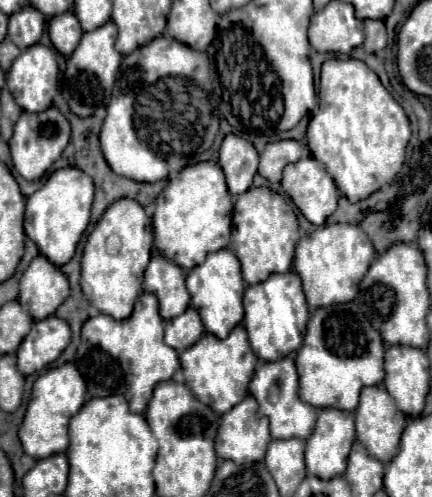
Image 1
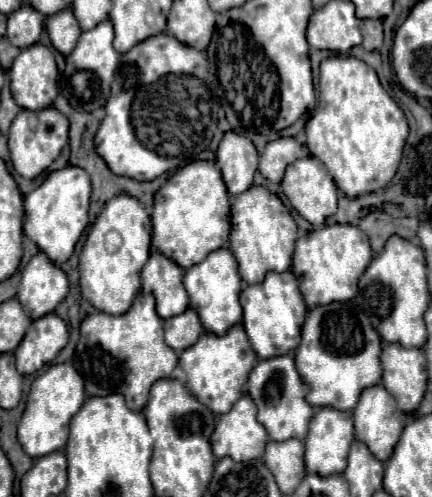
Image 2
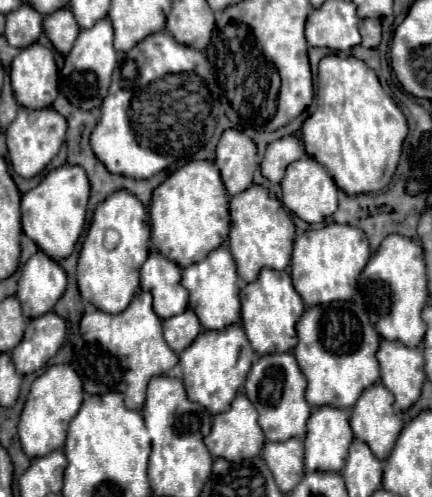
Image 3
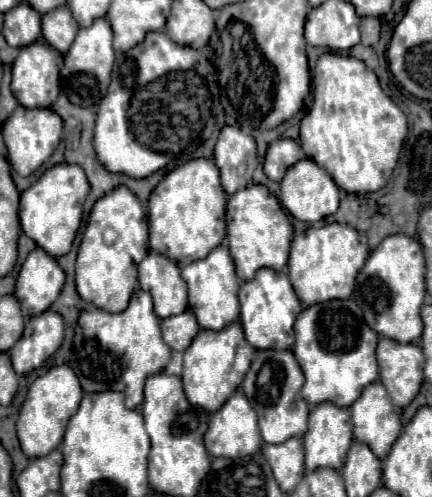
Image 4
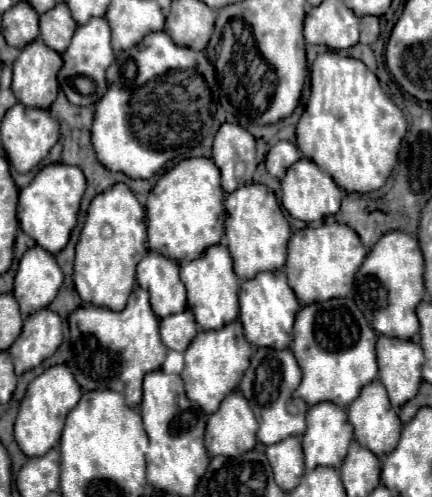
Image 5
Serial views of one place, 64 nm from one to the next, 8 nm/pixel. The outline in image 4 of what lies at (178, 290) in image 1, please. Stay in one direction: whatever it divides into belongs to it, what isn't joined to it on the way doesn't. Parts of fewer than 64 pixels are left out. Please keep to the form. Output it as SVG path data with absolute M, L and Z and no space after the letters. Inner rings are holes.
M150 252L138 266L140 288L152 294L154 312L160 318L174 316L188 308L186 284L180 278L180 268L174 260Z

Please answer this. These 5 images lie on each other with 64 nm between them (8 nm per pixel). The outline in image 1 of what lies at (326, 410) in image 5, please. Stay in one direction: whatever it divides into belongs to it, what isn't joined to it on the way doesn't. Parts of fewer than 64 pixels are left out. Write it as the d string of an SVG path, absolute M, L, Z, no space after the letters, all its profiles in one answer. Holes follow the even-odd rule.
M336 408L320 410L320 416L316 420L316 430L306 440L306 468L308 468L308 474L320 476L322 480L342 476L344 468L348 464L348 452L352 448L354 438L356 438L356 432L354 432L354 414L352 412L340 412Z

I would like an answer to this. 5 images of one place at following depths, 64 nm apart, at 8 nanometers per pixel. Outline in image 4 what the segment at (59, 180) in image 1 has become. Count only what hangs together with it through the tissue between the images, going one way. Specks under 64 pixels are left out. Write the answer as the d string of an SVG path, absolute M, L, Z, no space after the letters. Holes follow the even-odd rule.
M58 164L48 168L38 178L38 182L32 184L28 190L24 190L20 196L20 224L24 234L54 258L68 254L82 222L82 208L88 190L90 186L80 166Z

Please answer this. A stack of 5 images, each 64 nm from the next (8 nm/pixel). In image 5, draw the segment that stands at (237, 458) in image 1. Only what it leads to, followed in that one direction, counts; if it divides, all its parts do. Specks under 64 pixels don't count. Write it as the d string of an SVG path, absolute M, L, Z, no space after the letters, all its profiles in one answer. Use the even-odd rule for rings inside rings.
M234 390L208 418L206 450L210 456L242 456L256 446L256 432L258 422L252 408L240 396L240 390Z

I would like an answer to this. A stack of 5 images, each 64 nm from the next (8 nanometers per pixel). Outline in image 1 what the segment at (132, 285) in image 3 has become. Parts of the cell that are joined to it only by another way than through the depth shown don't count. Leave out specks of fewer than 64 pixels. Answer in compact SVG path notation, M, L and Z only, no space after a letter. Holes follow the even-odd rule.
M116 200L102 214L86 240L80 278L80 288L84 296L94 308L98 308L98 312L112 316L114 320L124 320L124 316L132 314L136 296L142 292L144 268L150 262L152 242L152 220L146 216L144 208L136 200Z

